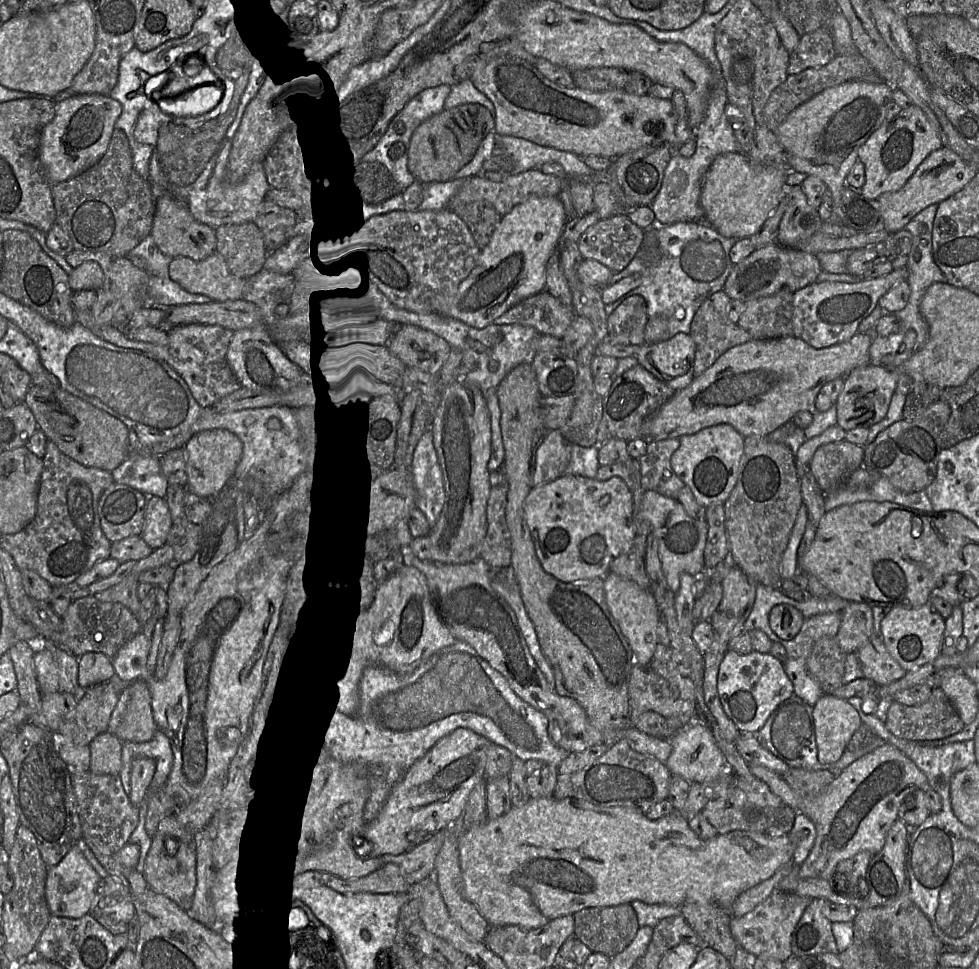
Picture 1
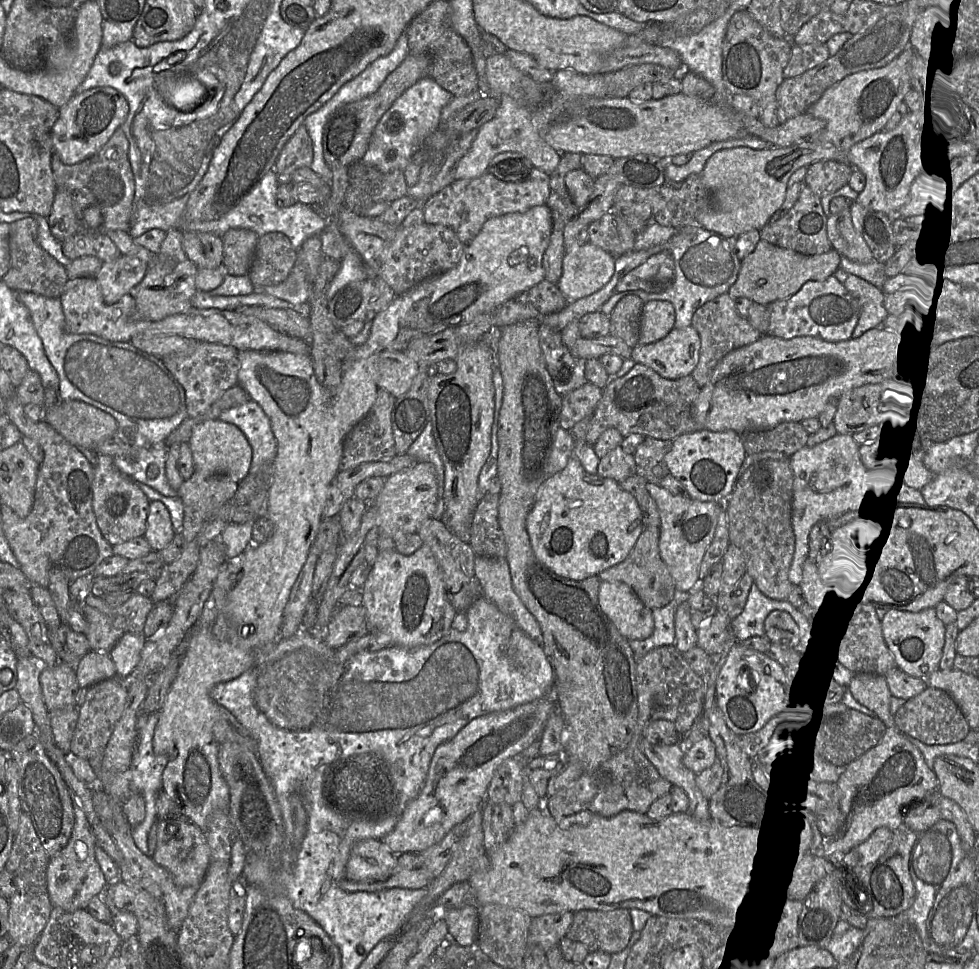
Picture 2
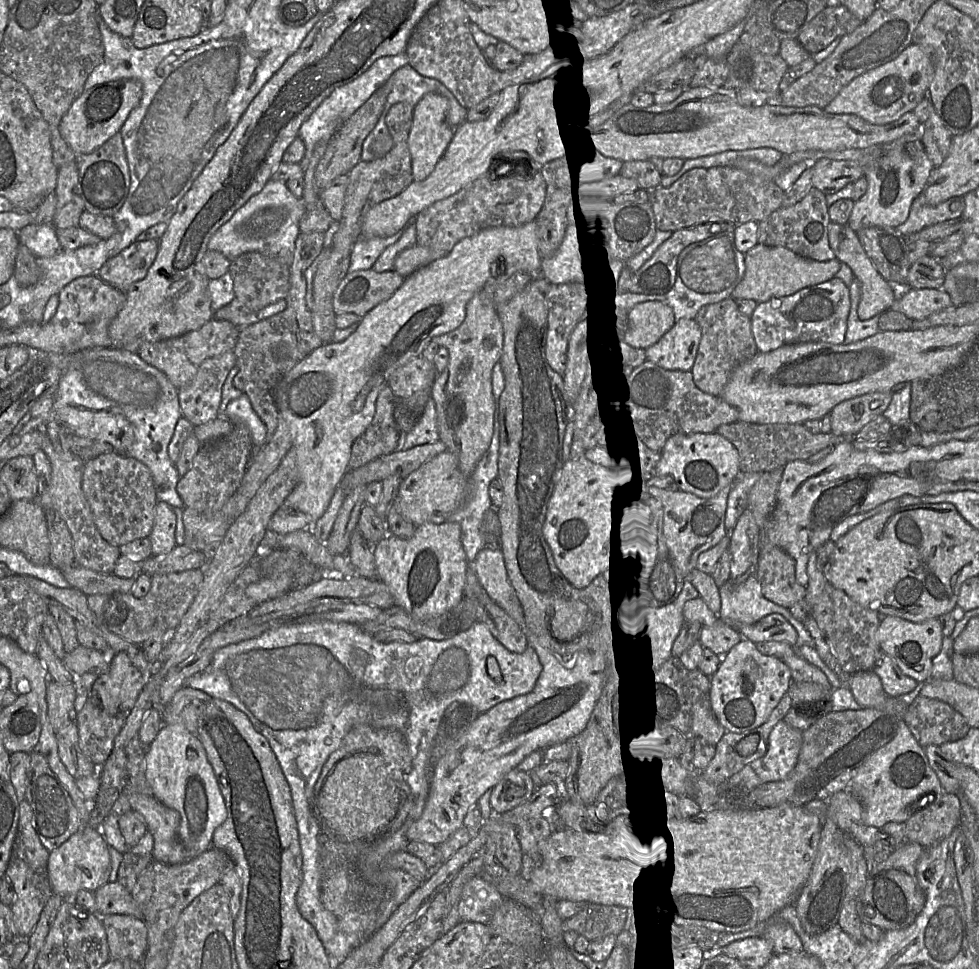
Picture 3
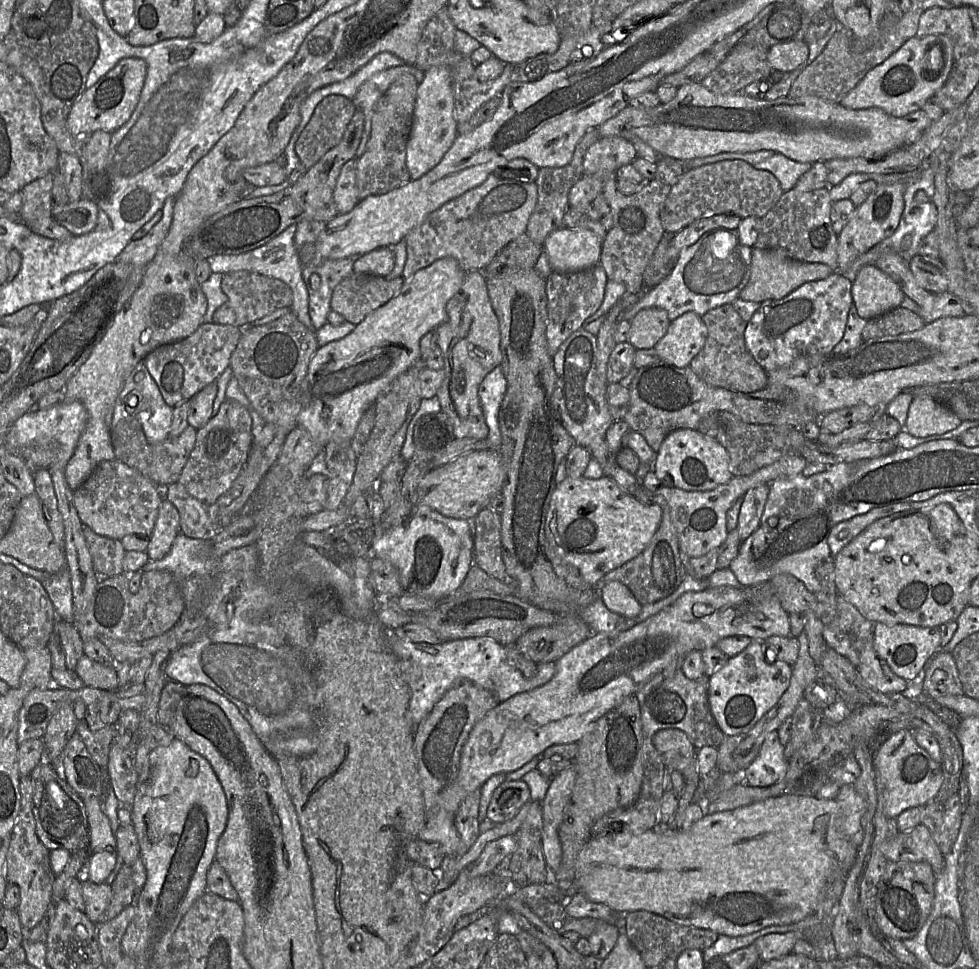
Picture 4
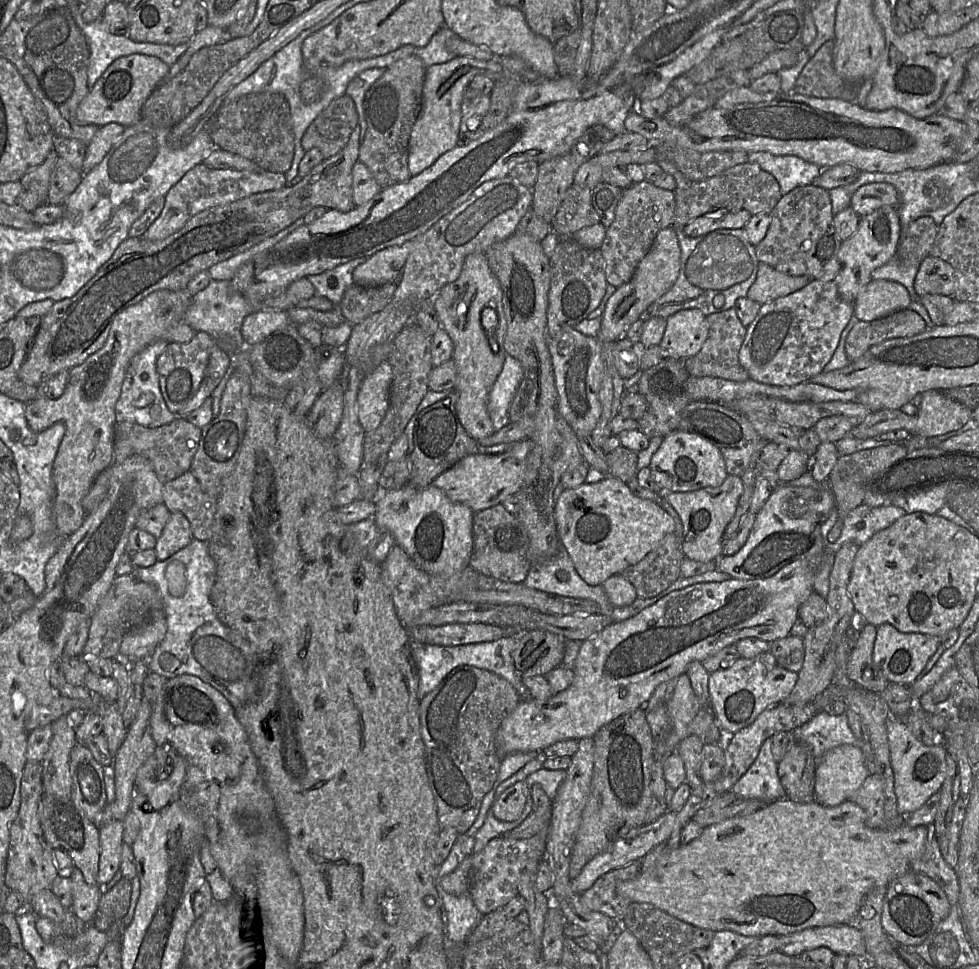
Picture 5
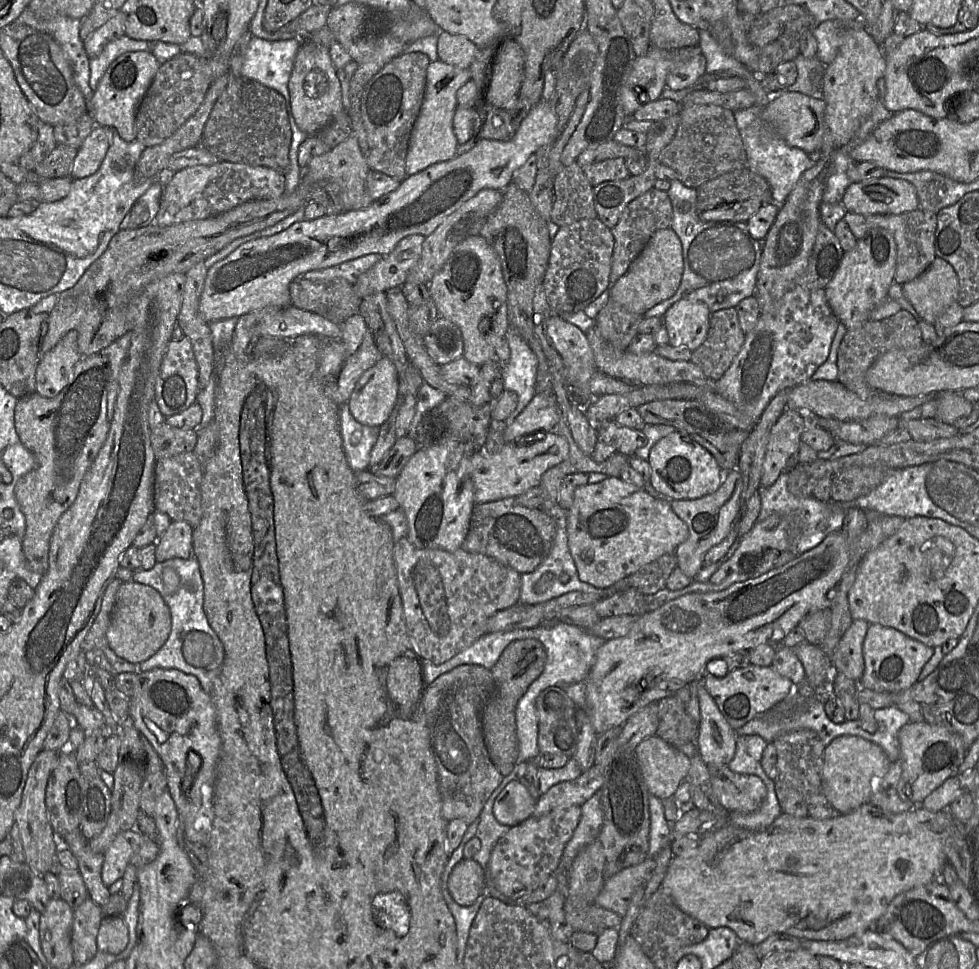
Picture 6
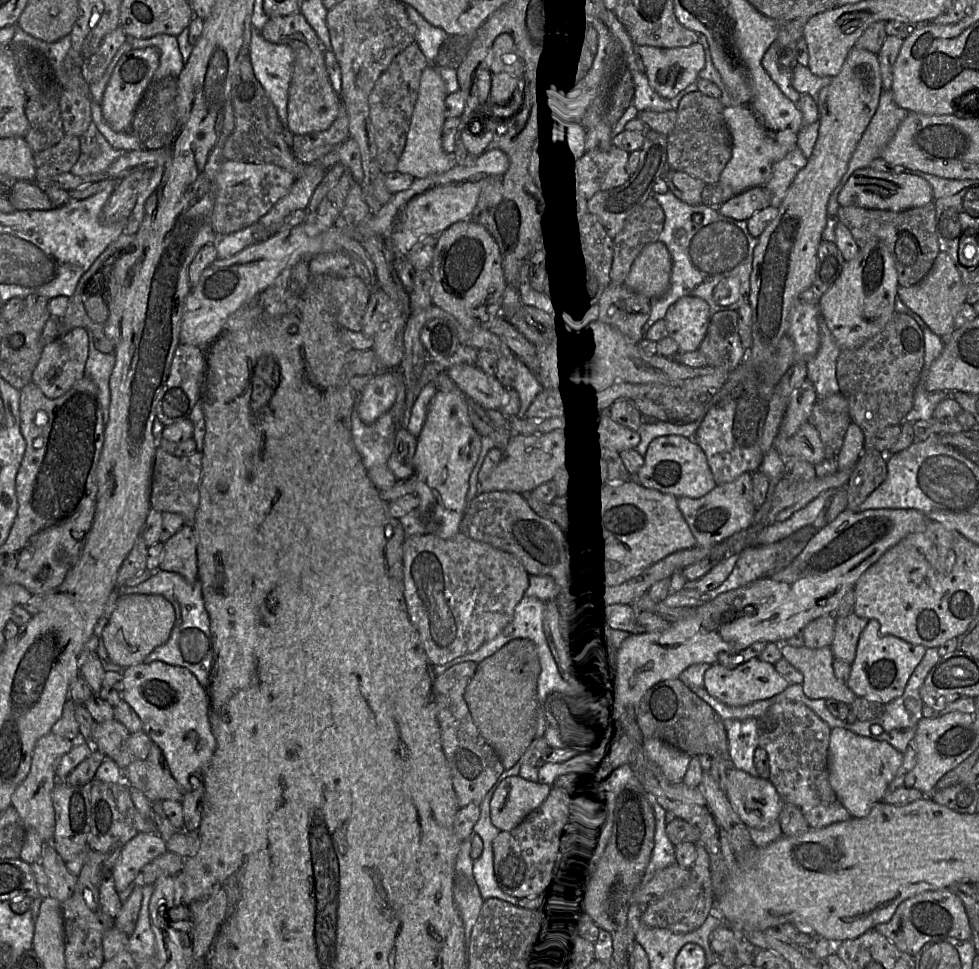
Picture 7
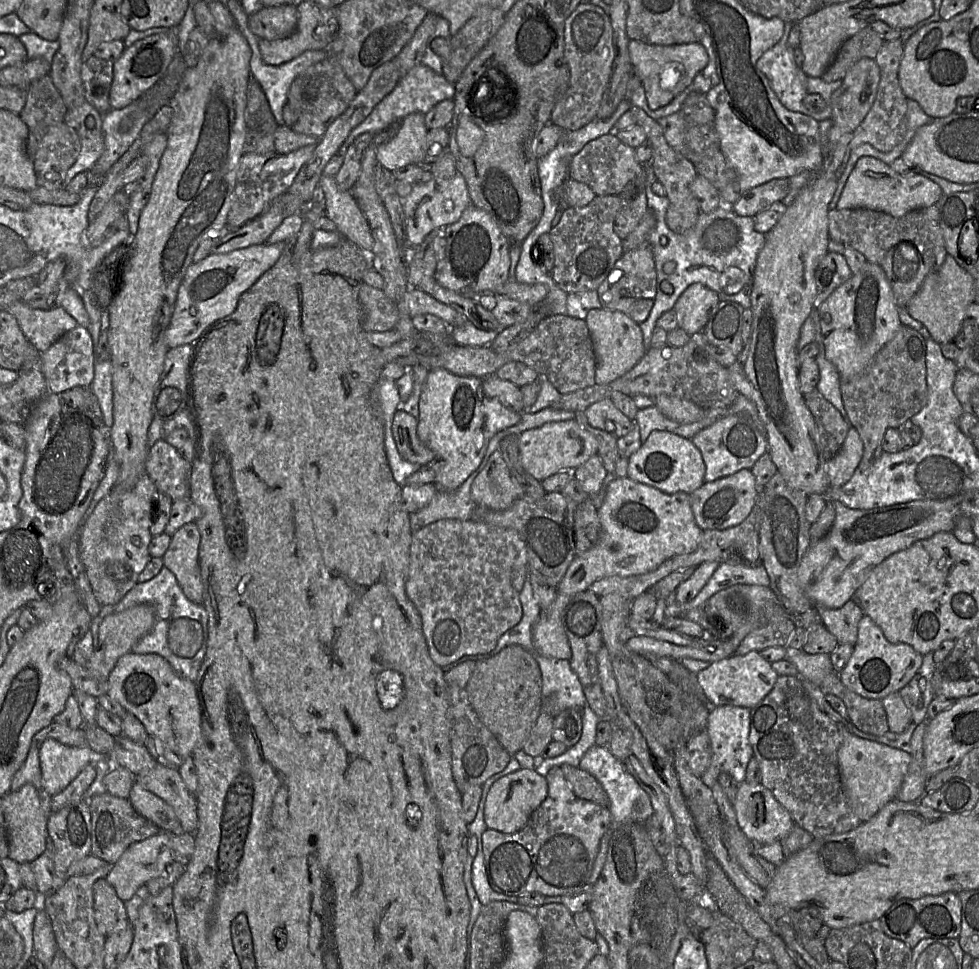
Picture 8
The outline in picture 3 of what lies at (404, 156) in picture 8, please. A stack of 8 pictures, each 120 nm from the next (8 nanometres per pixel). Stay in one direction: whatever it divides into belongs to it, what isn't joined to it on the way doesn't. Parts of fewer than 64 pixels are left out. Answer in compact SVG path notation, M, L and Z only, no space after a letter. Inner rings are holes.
M437 93L425 94L414 106L413 122L408 136L408 149L414 181L425 180L434 170L453 138L454 128L447 123L448 100Z

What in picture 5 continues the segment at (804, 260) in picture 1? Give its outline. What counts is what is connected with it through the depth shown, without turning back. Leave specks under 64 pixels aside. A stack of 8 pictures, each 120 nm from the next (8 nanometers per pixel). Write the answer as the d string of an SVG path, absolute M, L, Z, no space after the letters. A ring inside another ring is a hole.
M759 262L756 279L748 289L746 298L762 306L802 289L812 280L810 276L791 276L775 270L766 263Z

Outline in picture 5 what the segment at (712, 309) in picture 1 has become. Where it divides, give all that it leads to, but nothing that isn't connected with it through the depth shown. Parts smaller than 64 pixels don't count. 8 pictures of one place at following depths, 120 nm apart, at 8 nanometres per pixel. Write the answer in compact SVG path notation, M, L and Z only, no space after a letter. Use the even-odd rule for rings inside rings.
M734 307L706 316L708 337L700 351L694 356L683 359L685 369L690 376L717 377L726 380L744 382L749 378L747 370L739 361L739 351L746 337L747 327L743 326Z

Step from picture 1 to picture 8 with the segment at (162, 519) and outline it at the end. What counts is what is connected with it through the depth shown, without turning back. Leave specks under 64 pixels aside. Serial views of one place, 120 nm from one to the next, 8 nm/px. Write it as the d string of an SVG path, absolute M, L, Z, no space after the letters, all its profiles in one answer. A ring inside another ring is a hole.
M196 523L181 527L171 539L163 561L174 573L186 597L195 604L204 602L204 585L199 563L200 532Z

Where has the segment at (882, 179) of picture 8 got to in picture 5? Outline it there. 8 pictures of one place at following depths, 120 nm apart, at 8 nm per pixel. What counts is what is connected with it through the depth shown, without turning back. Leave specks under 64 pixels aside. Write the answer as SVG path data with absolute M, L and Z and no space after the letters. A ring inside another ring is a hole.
M873 182L859 187L851 197L850 207L860 216L865 216L882 206L899 204L899 194L886 182Z

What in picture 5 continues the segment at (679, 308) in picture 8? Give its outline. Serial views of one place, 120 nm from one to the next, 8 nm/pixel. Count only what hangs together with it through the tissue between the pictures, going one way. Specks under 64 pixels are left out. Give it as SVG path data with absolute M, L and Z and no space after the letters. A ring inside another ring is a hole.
M697 308L679 310L670 315L666 321L666 329L659 344L661 347L675 352L681 359L694 356L700 351L702 345L708 337L708 324L706 315L704 315L701 310Z

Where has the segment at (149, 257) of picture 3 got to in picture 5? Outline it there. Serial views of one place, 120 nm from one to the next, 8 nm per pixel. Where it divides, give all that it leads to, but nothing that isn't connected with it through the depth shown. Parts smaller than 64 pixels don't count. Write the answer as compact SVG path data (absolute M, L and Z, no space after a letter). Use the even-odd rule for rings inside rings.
M196 165L189 170L165 195L164 208L160 216L142 235L149 240L162 240L180 230L194 215L216 206L222 206L250 195L282 189L286 186L283 173L273 171L239 171L234 169L215 169Z

